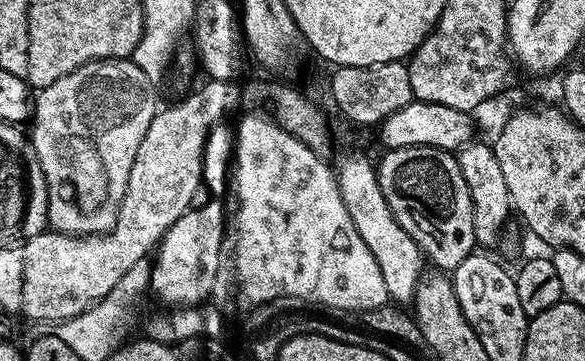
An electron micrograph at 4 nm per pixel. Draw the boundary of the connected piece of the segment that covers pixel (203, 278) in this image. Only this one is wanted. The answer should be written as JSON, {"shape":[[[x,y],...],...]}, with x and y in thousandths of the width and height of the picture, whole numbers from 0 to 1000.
{"shape":[[[352,554],[359,557],[333,565],[287,629],[262,715],[256,801],[280,842],[291,845],[284,850],[338,850],[366,809],[369,751],[376,740],[376,684],[386,659],[390,579],[373,560],[378,554]]]}

